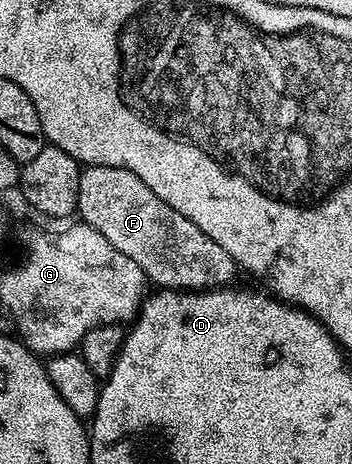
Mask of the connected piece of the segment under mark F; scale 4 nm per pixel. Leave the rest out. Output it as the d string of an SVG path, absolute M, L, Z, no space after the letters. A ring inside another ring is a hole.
M90 165L81 172L78 183L78 203L76 213L83 224L89 225L98 235L106 235L126 259L134 259L138 267L144 272L153 286L164 289L182 289L185 291L208 291L221 283L228 283L235 273L238 273L238 266L210 235L206 235L186 215L180 215L170 207L170 203L162 203L138 175L134 175L125 169L118 167L106 167L105 165Z

